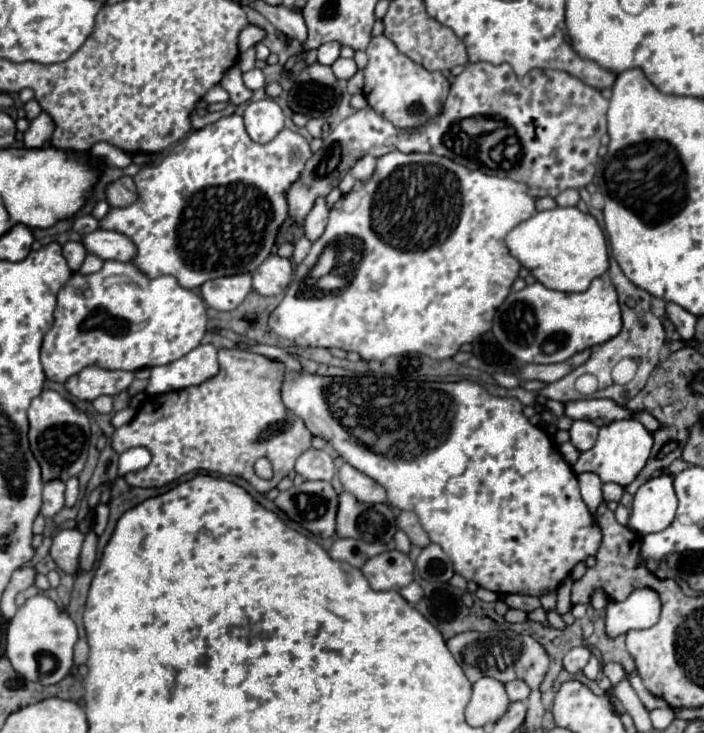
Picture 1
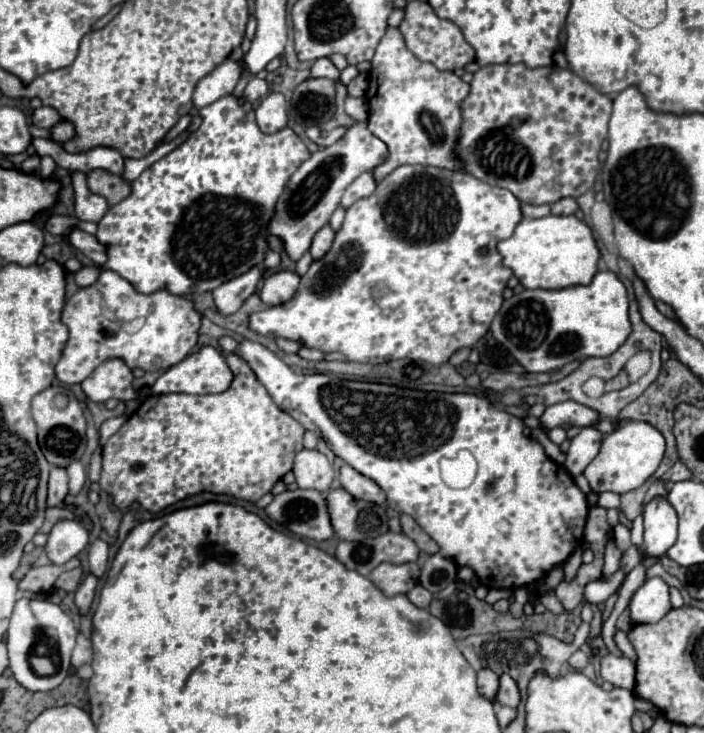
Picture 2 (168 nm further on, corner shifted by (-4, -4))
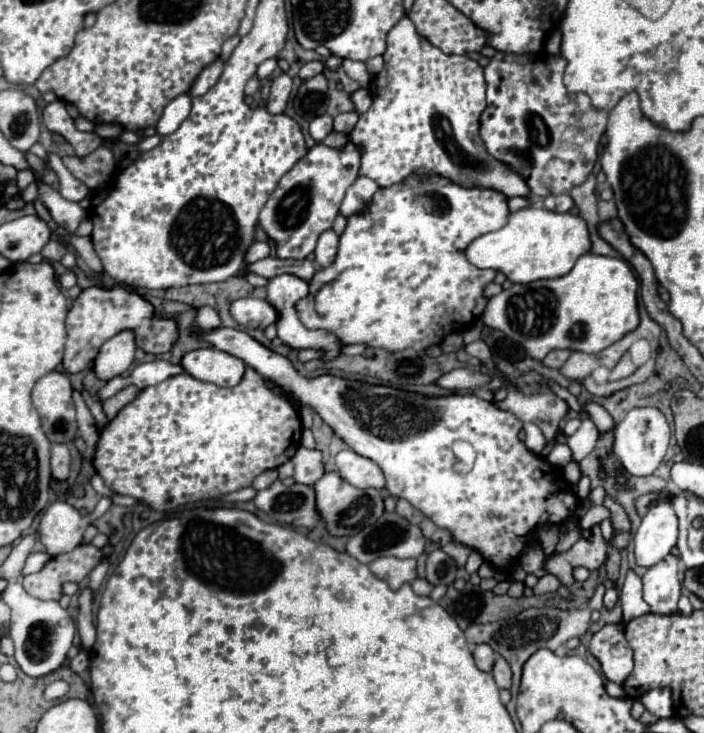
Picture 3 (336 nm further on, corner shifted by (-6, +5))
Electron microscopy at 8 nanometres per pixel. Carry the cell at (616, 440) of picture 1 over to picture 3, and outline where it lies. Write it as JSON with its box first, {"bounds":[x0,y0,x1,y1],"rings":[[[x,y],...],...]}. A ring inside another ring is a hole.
{"bounds":[613,408,671,476],"rings":[[[633,408],[623,422],[615,426],[615,440],[613,440],[613,454],[621,462],[621,466],[631,476],[649,476],[655,468],[663,462],[665,452],[669,448],[671,430],[665,416],[657,408]]]}

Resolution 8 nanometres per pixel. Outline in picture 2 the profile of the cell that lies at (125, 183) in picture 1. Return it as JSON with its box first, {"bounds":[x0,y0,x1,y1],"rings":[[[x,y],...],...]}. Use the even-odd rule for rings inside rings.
{"bounds":[87,169,131,205],"rings":[[[103,169],[89,171],[87,185],[89,185],[91,193],[103,195],[109,201],[109,205],[117,205],[131,193],[131,185],[121,175],[113,175]]]}

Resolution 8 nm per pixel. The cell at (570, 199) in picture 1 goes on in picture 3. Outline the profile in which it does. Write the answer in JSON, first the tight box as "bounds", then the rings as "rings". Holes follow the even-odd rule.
{"bounds":[545,194,575,212],"rings":[[[559,194],[559,196],[547,196],[545,198],[545,208],[555,210],[555,212],[569,212],[575,206],[573,198],[569,194]]]}

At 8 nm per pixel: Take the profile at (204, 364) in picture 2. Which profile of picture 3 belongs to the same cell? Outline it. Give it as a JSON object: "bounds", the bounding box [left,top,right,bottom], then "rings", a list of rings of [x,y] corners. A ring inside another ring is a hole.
{"bounds":[179,346,245,386],"rings":[[[213,346],[187,352],[179,364],[189,376],[203,382],[213,382],[217,386],[235,386],[241,382],[245,372],[243,360]]]}

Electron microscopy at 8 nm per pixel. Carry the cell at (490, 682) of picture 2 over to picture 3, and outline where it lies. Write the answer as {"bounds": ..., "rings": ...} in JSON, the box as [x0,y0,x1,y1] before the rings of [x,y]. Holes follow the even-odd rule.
{"bounds":[473,644,495,672],"rings":[[[477,644],[473,650],[473,658],[479,670],[483,672],[491,672],[493,664],[495,664],[495,652],[487,646],[487,644]]]}

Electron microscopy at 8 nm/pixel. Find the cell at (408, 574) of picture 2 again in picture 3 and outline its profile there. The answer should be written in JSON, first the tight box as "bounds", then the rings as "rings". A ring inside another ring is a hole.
{"bounds":[369,556,417,590],"rings":[[[385,556],[381,560],[373,560],[373,564],[369,564],[371,572],[385,580],[393,590],[399,590],[403,584],[413,582],[417,578],[417,560],[415,558],[393,558],[393,556]]]}

